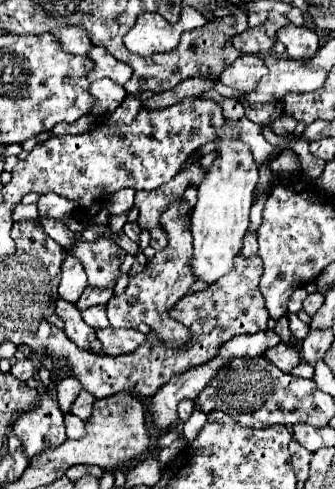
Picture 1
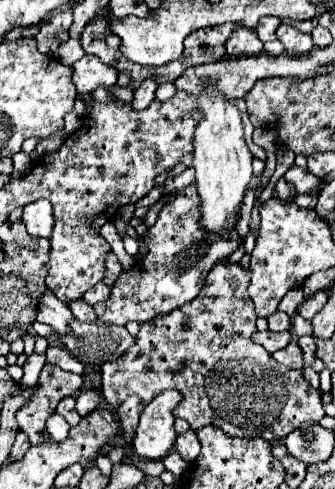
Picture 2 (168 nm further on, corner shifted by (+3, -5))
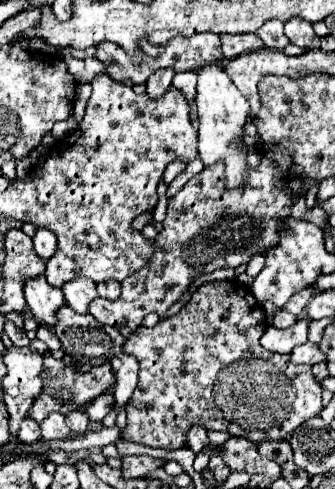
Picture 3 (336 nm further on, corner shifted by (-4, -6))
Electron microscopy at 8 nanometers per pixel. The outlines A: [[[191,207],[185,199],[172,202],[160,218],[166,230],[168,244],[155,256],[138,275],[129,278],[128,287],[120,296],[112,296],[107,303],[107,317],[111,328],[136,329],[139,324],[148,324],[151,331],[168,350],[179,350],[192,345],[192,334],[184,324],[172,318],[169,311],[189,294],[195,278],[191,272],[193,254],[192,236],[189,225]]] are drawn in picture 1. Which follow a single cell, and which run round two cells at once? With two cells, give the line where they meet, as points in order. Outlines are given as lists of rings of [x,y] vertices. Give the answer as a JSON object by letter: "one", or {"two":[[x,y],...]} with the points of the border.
{"A":"one"}

